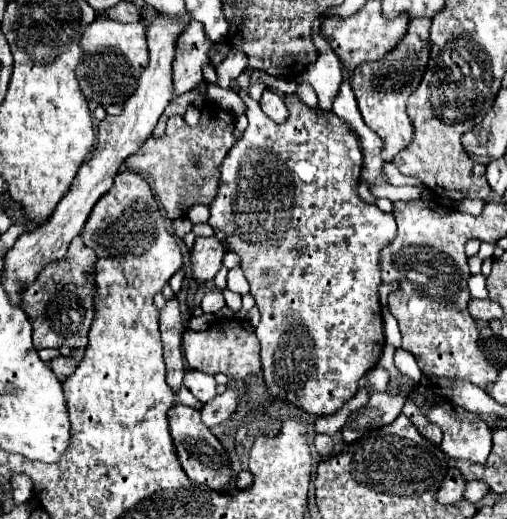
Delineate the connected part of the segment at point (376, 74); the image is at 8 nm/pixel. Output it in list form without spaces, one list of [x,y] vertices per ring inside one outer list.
[[[412,20],[408,24],[406,36],[398,42],[398,46],[382,58],[382,62],[372,62],[370,66],[362,66],[362,70],[354,70],[350,84],[358,102],[358,110],[368,128],[372,128],[384,142],[382,160],[392,162],[392,158],[410,144],[414,134],[412,122],[406,118],[406,100],[418,88],[422,74],[426,70],[430,40],[428,40],[430,20]]]

